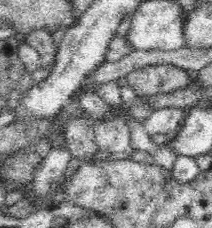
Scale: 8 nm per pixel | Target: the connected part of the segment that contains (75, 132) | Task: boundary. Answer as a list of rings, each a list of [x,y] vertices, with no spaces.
[[[87,119],[71,121],[63,133],[66,148],[72,157],[79,158],[81,163],[95,161],[95,154],[100,150],[95,142],[93,122]]]

